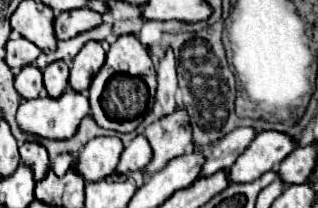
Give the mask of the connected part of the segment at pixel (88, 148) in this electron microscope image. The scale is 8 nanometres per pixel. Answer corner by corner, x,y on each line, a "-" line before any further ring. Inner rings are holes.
95,137
79,153
75,171
89,183
101,181
115,173
123,143
117,137

